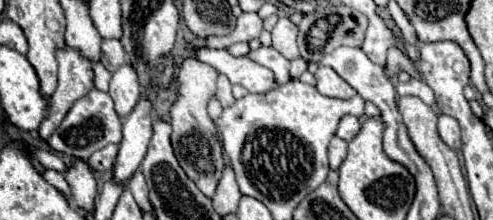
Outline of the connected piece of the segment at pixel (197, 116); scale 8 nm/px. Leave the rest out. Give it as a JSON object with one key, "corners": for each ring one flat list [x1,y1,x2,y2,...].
{"corners":[[185,58,179,72,177,72,177,88,179,88,179,98,171,106,171,120,169,124,173,126,171,134,171,144,175,150,175,156,185,170,185,174,197,184,197,188,207,196,213,198,217,184,221,180,225,162,223,162,223,150,221,142,217,138,217,130,213,120,207,114,207,102,213,98,215,92,215,82,217,82,217,70,211,66,191,58]]}

